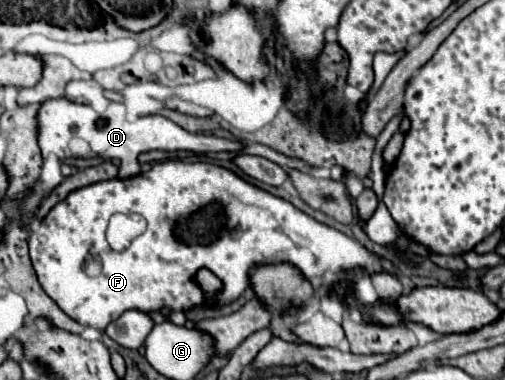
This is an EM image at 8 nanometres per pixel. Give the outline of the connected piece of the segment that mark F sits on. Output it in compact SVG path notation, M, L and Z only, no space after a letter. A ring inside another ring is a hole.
M160 161L150 171L140 173L132 179L98 181L88 187L72 191L64 201L60 201L56 207L50 209L50 213L40 221L40 225L36 225L36 235L34 235L34 225L30 227L28 245L30 245L30 259L32 259L32 265L36 269L42 289L58 303L58 307L66 315L70 315L72 319L76 319L82 325L90 325L100 331L104 331L108 323L118 319L128 309L138 309L138 311L150 313L150 311L160 311L164 305L174 311L186 311L194 305L202 305L204 295L202 295L200 287L192 281L194 273L200 267L208 267L224 283L224 289L218 295L218 305L226 305L226 303L238 299L248 289L246 273L254 263L290 261L296 267L300 267L300 271L306 275L306 279L320 277L328 269L330 271L348 271L354 267L364 267L366 271L396 273L392 263L372 255L358 241L350 239L348 235L344 235L328 225L314 221L312 217L298 211L292 203L246 183L232 171L222 169L218 165L210 165L210 163L184 163L184 161ZM142 175L208 175L208 205L204 203L202 189L198 193L196 191L192 193L192 189L188 189L188 191L164 189L164 185L162 185L162 189L148 189L146 203L144 203ZM182 197L188 197L186 207L180 203ZM114 213L140 213L148 221L146 231L142 235L138 235L130 243L130 247L124 249L122 253L112 251L110 245L106 243L106 223L108 223L110 215L114 215ZM38 247L42 249L42 253L36 251Z

